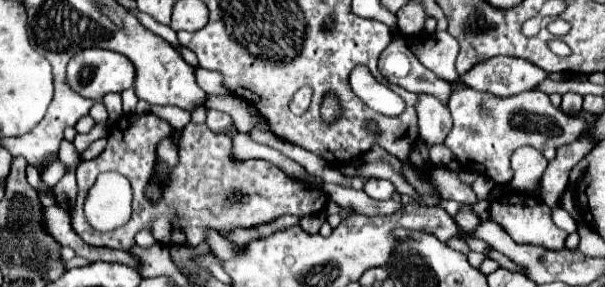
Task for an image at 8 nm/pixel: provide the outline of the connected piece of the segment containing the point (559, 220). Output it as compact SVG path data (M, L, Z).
M555 207L552 209L552 219L559 229L563 229L563 231L567 231L567 233L577 231L575 221L571 219L569 213L567 213L567 211L565 211L562 207Z

